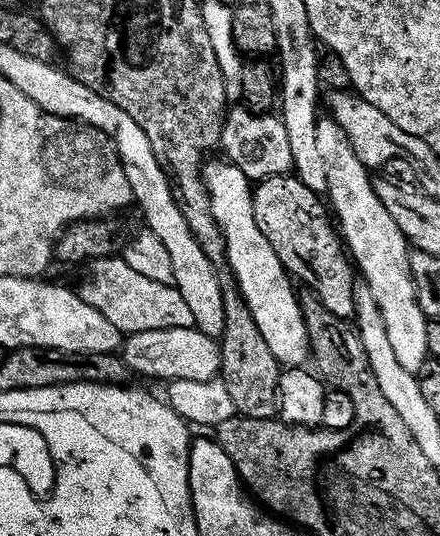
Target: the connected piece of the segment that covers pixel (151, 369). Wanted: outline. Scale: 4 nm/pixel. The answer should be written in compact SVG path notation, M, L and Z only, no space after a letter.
M194 326L185 328L157 328L149 332L137 332L126 335L121 342L123 363L131 369L132 375L144 374L147 378L163 378L162 380L209 380L219 374L219 344L205 332L196 330Z

